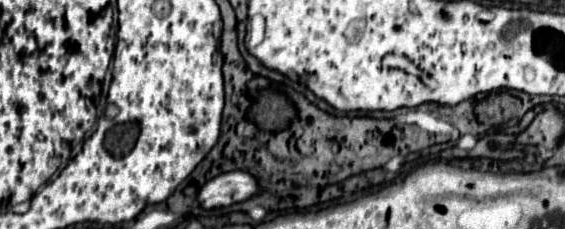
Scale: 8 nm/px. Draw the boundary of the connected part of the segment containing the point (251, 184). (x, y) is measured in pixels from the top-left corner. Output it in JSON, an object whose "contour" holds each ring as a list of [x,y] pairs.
{"contour":[[[242,170],[226,172],[210,182],[204,184],[204,188],[198,192],[198,202],[202,208],[218,208],[218,206],[230,206],[236,202],[244,202],[260,192],[258,180]]]}

